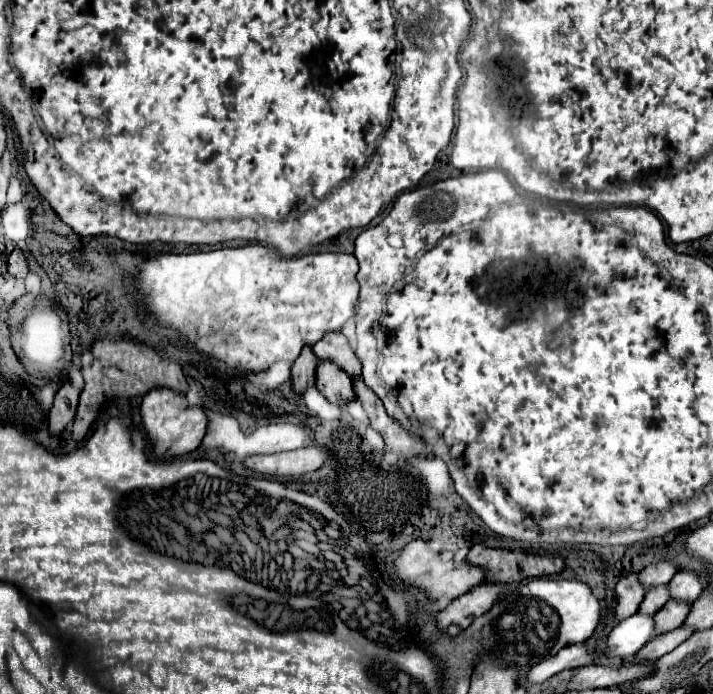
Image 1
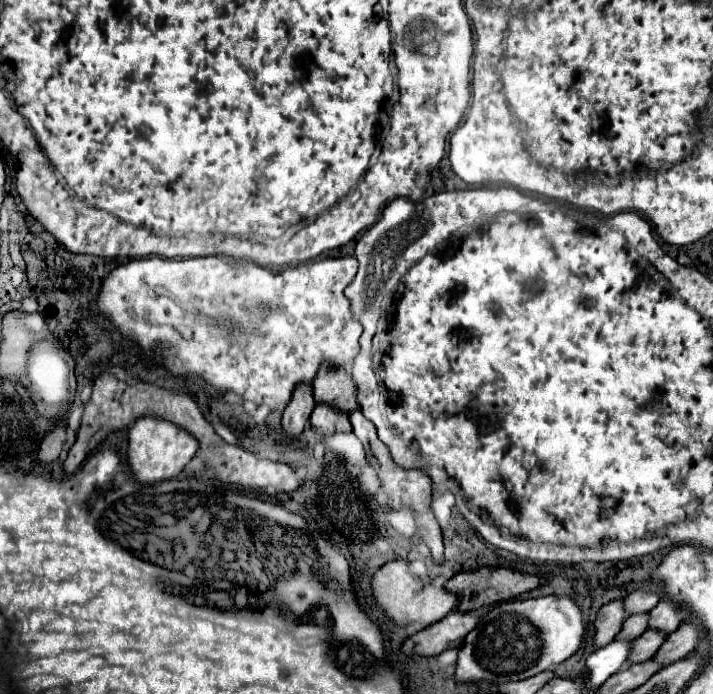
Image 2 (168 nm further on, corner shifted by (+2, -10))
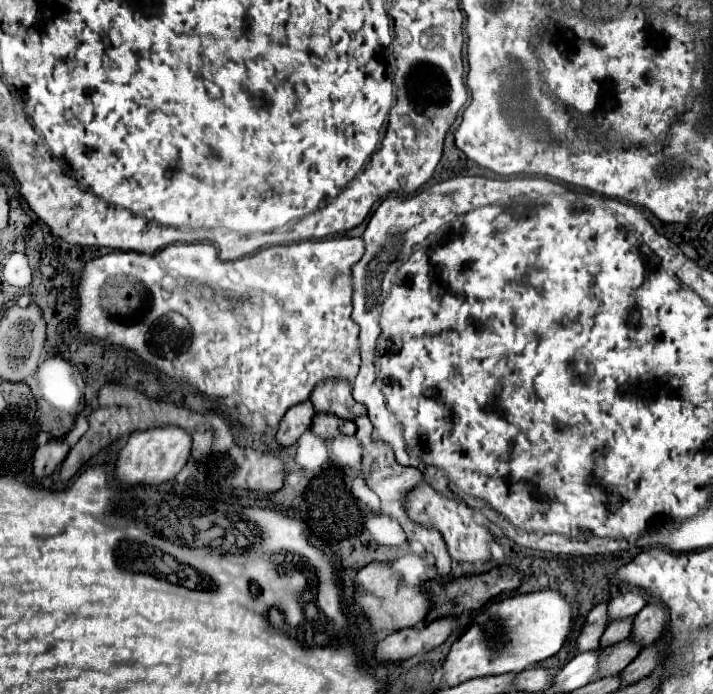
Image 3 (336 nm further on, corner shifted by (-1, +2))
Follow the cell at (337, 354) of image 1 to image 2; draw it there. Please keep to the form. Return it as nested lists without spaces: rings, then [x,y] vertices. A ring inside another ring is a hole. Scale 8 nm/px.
[[[321,364],[317,376],[313,378],[315,402],[331,404],[339,410],[357,410],[357,386],[353,378],[335,364]]]

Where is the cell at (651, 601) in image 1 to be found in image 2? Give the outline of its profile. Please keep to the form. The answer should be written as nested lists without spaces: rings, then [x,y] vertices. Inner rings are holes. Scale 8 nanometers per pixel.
[[[633,614],[625,620],[621,632],[617,634],[617,638],[621,640],[635,640],[637,636],[641,636],[649,626],[649,614]]]

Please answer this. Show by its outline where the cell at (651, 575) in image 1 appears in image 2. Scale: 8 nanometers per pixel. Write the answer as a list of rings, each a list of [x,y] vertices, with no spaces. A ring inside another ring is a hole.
[[[635,590],[625,598],[625,612],[627,614],[639,614],[639,612],[649,612],[657,606],[661,600],[659,594],[647,592],[647,590]]]

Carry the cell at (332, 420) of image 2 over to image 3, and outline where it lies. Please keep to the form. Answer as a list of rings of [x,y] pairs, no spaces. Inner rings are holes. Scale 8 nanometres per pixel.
[[[316,414],[314,422],[312,422],[312,432],[322,440],[332,440],[340,434],[354,434],[356,424],[348,422],[348,420],[340,420],[330,414]]]

